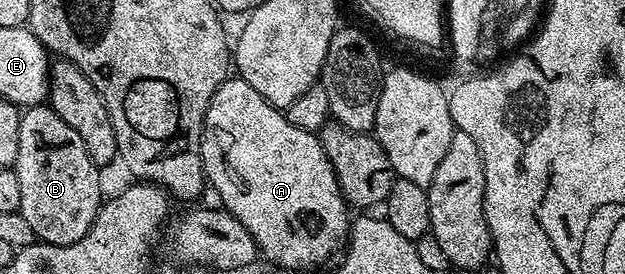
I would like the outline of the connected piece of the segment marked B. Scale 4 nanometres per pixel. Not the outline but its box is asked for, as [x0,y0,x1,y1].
[16,105,104,245]

